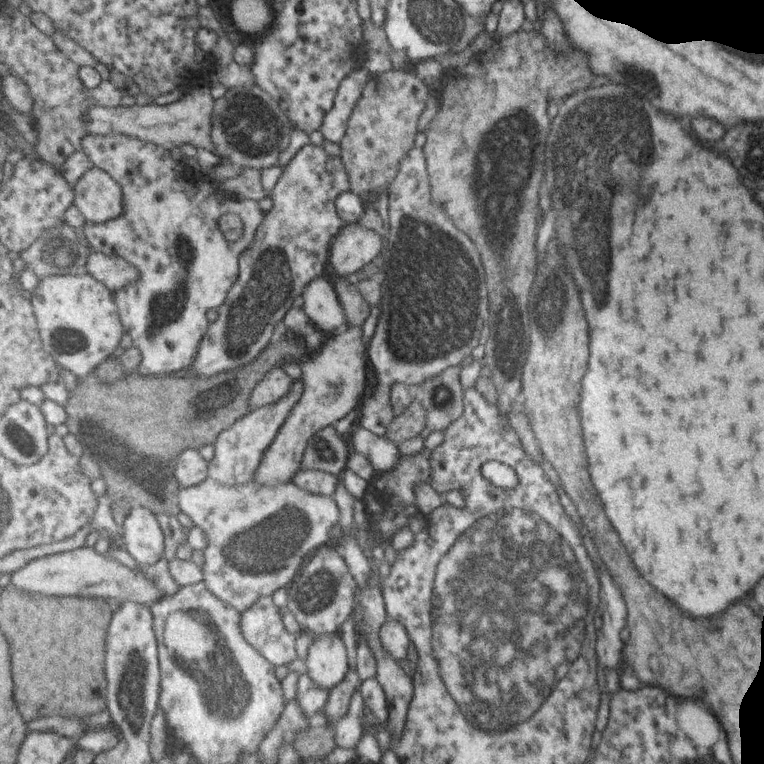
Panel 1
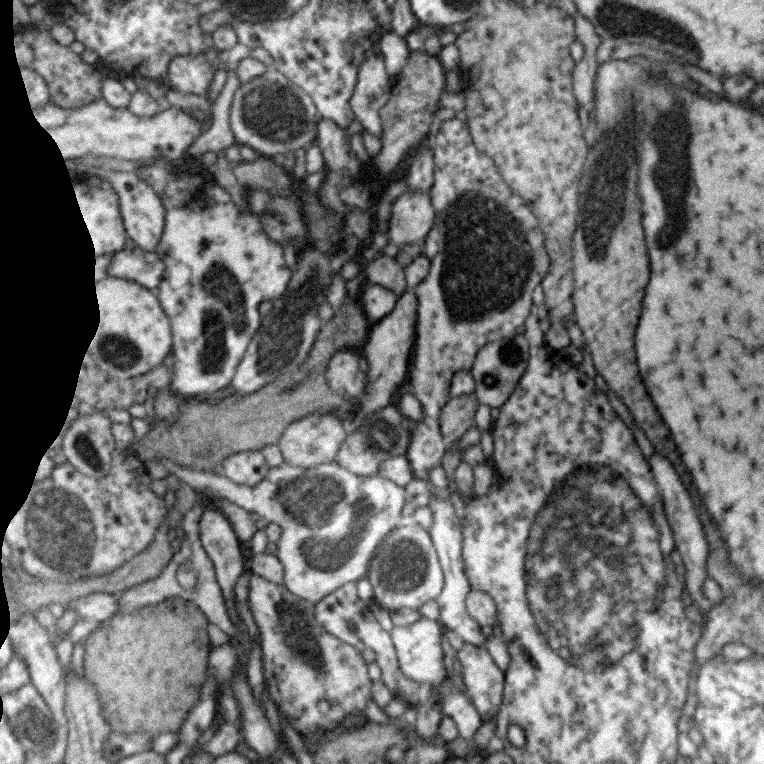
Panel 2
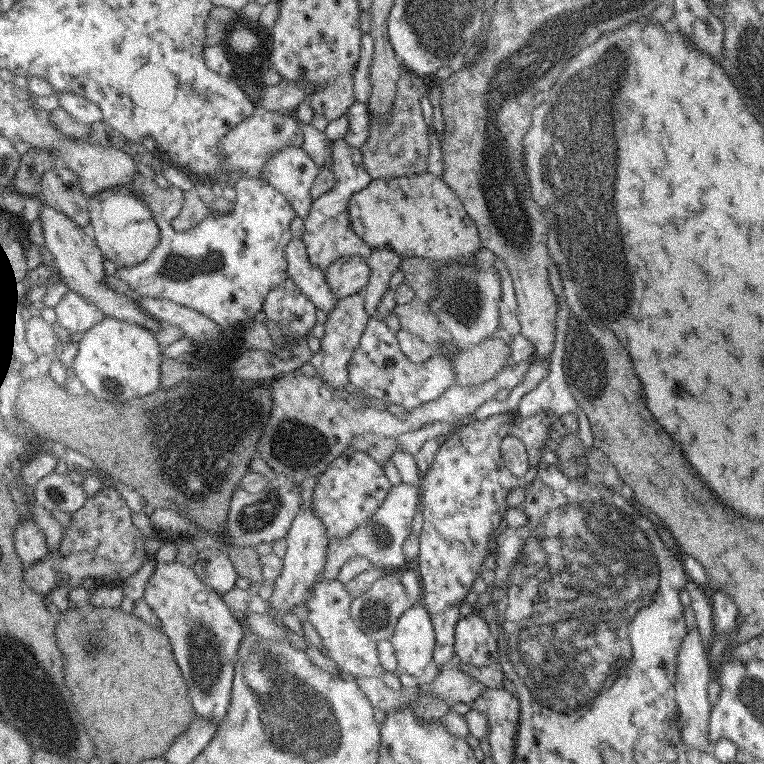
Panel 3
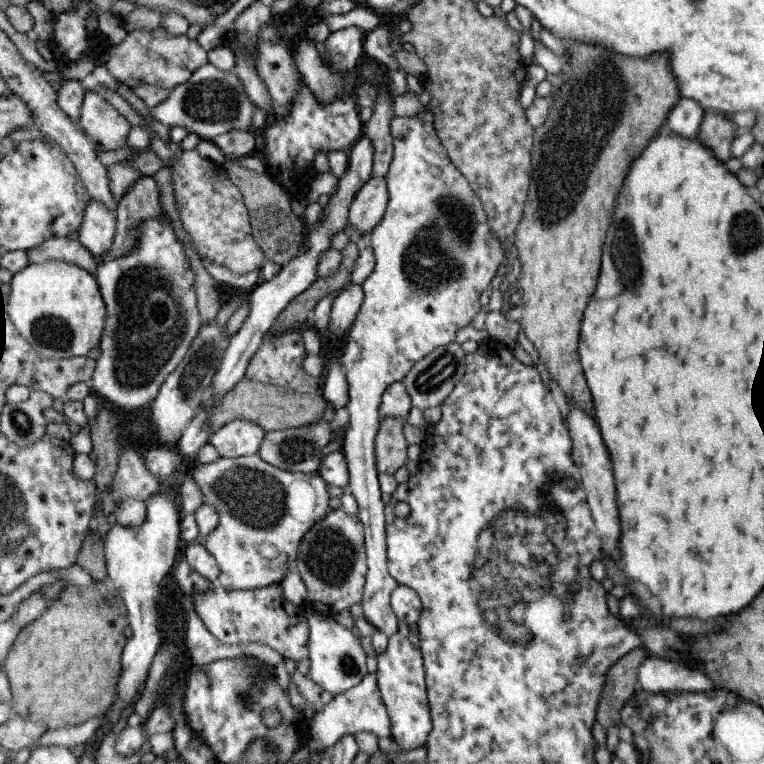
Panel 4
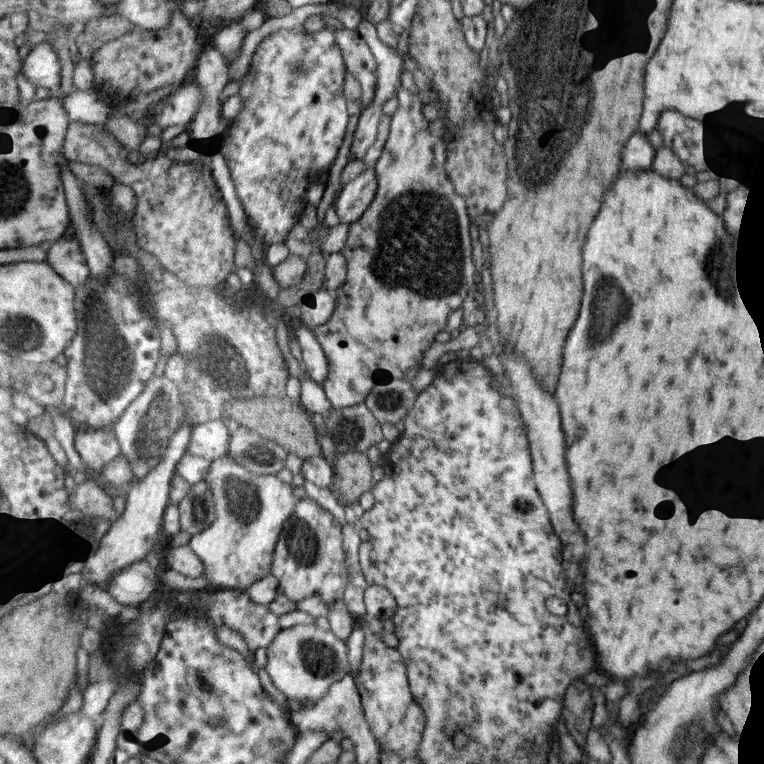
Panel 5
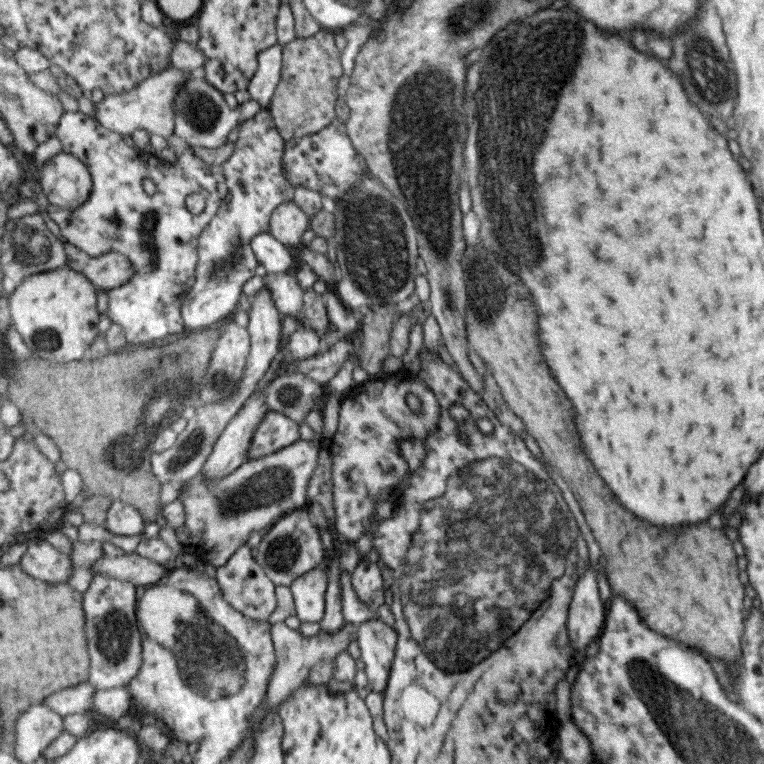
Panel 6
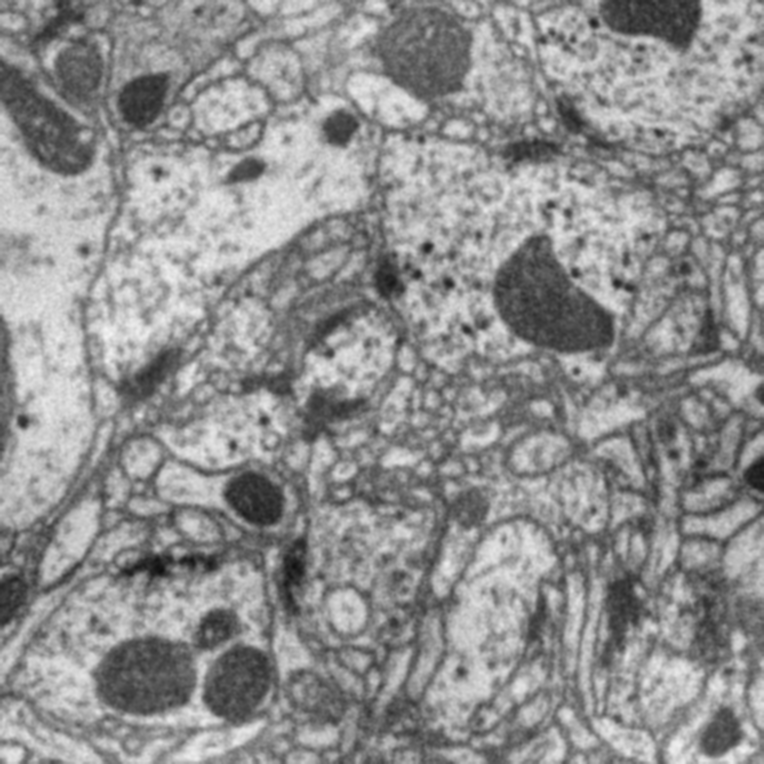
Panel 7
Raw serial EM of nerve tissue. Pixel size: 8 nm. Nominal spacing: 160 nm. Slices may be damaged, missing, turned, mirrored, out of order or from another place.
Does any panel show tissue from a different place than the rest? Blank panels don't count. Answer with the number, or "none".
7

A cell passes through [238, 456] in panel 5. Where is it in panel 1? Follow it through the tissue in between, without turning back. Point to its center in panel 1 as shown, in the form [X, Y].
[329, 452]

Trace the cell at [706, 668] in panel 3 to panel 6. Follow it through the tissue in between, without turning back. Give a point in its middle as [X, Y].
[587, 610]

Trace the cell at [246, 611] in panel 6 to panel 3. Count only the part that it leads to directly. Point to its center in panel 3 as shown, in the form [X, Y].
[351, 649]

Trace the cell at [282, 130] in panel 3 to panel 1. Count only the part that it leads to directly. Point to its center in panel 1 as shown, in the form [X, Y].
[189, 121]

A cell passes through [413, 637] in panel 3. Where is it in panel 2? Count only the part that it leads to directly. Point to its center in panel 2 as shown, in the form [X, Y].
[420, 646]

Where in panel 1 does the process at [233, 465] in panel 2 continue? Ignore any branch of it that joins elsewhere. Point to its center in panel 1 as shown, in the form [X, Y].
[192, 468]

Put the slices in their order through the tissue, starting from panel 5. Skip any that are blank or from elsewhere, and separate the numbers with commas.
5, 4, 2, 1, 6, 3

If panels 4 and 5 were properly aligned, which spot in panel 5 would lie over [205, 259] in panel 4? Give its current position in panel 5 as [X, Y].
[177, 267]

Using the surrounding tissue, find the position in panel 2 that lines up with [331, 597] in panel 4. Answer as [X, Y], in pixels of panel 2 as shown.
[397, 596]

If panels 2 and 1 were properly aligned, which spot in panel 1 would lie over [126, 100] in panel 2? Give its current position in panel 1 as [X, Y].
[93, 84]

